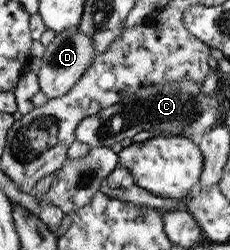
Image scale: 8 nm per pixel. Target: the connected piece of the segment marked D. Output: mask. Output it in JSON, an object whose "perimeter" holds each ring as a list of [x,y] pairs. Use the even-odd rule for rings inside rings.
{"perimeter":[[[79,25],[73,26],[73,29],[57,32],[53,41],[46,47],[46,53],[42,58],[43,64],[37,78],[40,91],[47,99],[65,95],[93,64],[95,57],[93,38],[87,32],[79,32]]]}

